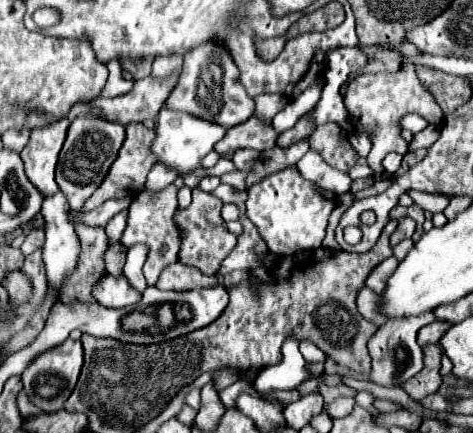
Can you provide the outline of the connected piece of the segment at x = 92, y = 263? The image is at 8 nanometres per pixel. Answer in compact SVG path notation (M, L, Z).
M78 220L74 222L74 230L80 238L82 254L78 256L78 270L74 270L74 274L70 274L70 278L66 278L66 286L62 288L60 298L64 302L72 302L72 300L96 302L92 298L90 290L106 274L102 254L108 246L108 236L106 236L104 228L100 228L100 226L90 228L90 226L80 224Z

